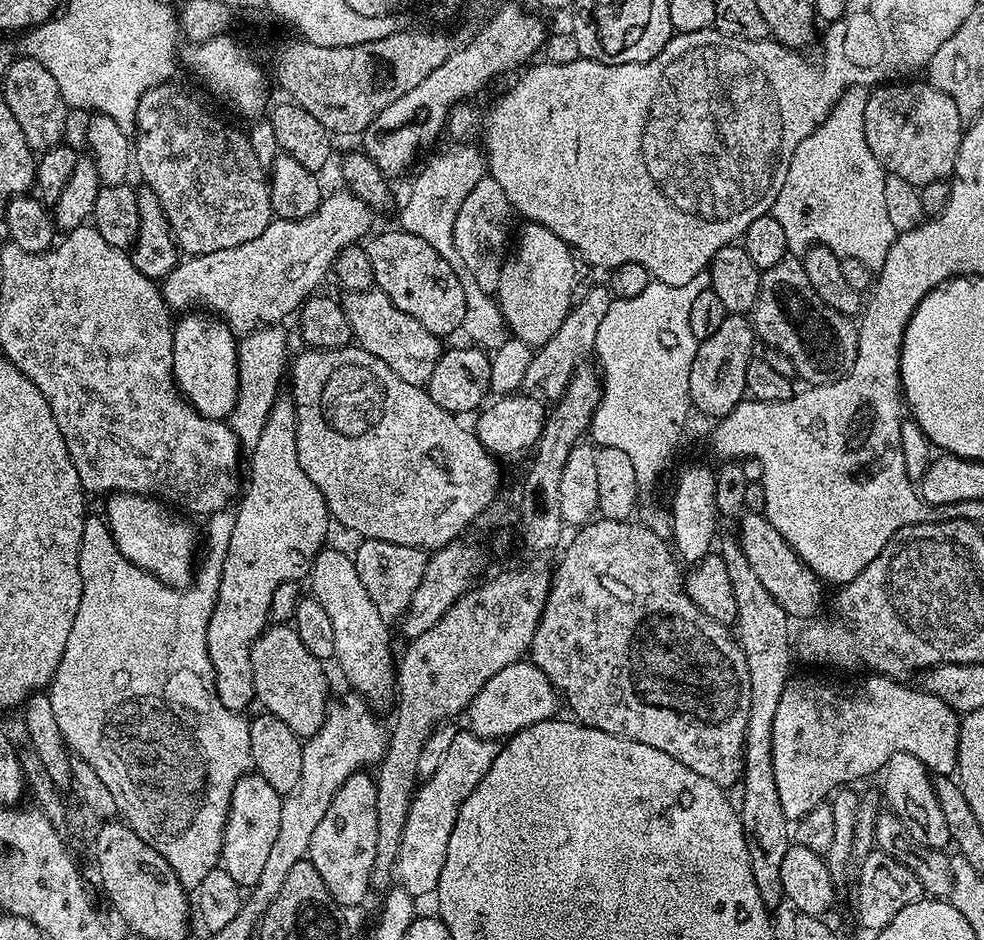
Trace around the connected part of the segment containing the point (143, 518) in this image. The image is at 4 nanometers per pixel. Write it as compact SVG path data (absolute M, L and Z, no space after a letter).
M113 492L107 500L103 515L120 553L143 572L157 576L163 584L172 588L185 587L194 575L194 565L198 560L198 536L196 540L195 526L183 520L188 518L151 496Z

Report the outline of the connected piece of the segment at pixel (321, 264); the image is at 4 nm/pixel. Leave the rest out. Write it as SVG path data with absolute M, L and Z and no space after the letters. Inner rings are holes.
M352 192L327 193L318 210L306 218L276 218L258 238L250 238L242 246L181 259L162 280L164 301L172 310L188 310L191 304L201 304L201 309L223 320L236 334L253 332L265 324L280 324L319 289L316 287L324 275L329 275L339 252L363 241L373 231L372 219L372 209Z

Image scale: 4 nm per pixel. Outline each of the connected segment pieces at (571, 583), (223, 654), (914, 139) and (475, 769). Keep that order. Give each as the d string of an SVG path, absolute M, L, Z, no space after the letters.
M596 518L577 531L580 533L569 542L568 549L552 576L552 589L548 592L548 602L538 630L534 632L530 659L538 666L538 670L542 670L542 674L546 674L546 678L550 678L566 708L573 712L571 715L579 723L588 728L602 730L606 734L614 734L618 738L642 742L642 746L654 746L654 750L670 754L670 758L682 762L682 766L690 766L694 774L702 774L702 778L710 778L710 782L714 782L718 787L732 790L735 784L736 788L741 783L744 774L744 739L747 736L747 719L750 718L750 672L747 670L746 654L740 648L737 637L725 625L702 614L702 610L694 606L694 602L684 591L685 577L669 541L654 534L654 530L650 530L647 523L632 523L631 519Z
M278 398L270 410L270 416L266 418L266 426L262 426L262 438L258 438L256 447L251 449L252 469L248 472L248 484L246 480L246 491L239 497L238 505L240 509L234 512L234 534L230 534L230 550L226 550L226 562L222 566L222 582L218 586L218 594L214 602L214 614L210 614L210 626L206 630L207 650L210 654L210 662L214 666L214 674L216 675L216 693L218 694L218 702L222 702L222 706L226 706L226 710L247 713L247 708L254 704L256 700L256 691L254 690L254 666L250 666L250 650L254 646L256 639L269 627L270 621L270 598L274 598L274 590L278 590L278 586L282 586L282 582L303 581L311 573L312 563L316 561L316 555L324 547L328 536L328 524L330 525L330 517L328 515L328 507L322 498L322 494L318 490L318 486L314 486L314 482L310 482L310 478L306 478L306 474L302 470L302 466L298 466L298 446L296 445L296 406L291 399Z
M889 82L869 91L864 115L866 142L887 175L906 178L917 186L947 181L954 170L966 122L958 114L954 98L930 83L912 83L916 82Z
M471 730L457 731L438 770L434 770L434 774L423 781L412 795L394 873L399 887L405 888L410 895L423 898L435 893L438 878L442 878L446 850L450 847L450 834L454 831L454 822L458 822L458 810L462 810L462 802L474 794L474 786L486 778L486 770L494 766L497 751L497 741L478 736Z

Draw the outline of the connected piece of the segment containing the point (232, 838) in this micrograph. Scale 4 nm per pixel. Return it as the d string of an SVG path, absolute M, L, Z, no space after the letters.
M249 774L242 777L234 786L234 794L230 798L230 810L228 811L228 821L224 823L224 841L220 851L220 864L238 882L242 890L250 890L262 878L262 869L266 867L266 861L270 854L270 849L274 847L274 842L278 838L278 825L282 819L282 798L266 778Z

